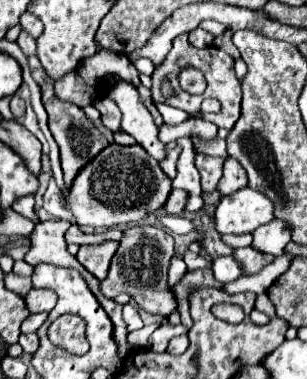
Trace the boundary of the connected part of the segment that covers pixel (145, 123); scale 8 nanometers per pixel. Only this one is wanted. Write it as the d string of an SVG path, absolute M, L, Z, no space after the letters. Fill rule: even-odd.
M118 78L118 86L104 88L104 94L112 96L118 108L122 110L122 130L136 138L154 160L162 162L166 158L166 144L158 140L158 126L154 124L148 108L142 104L138 90Z

